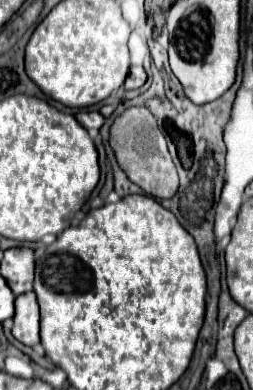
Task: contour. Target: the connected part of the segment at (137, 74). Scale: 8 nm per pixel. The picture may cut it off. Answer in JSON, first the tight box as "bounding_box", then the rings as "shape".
{"bounding_box":[124,65,146,89],"shape":[[[132,65],[130,73],[128,73],[126,81],[124,81],[124,87],[126,89],[138,89],[144,83],[146,83],[146,71],[144,71],[144,67],[142,65]]]}

